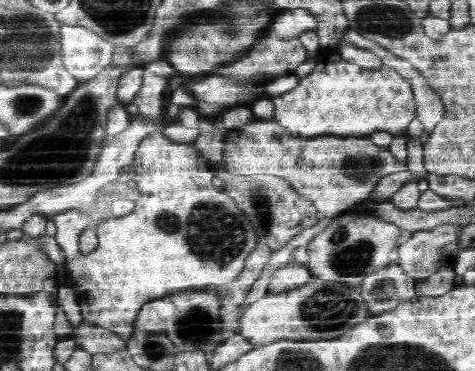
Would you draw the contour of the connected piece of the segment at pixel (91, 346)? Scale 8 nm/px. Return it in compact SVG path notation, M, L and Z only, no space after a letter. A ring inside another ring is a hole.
M84 320L73 328L72 343L76 348L82 349L94 355L100 352L126 349L125 340L118 335L112 334L108 328Z

